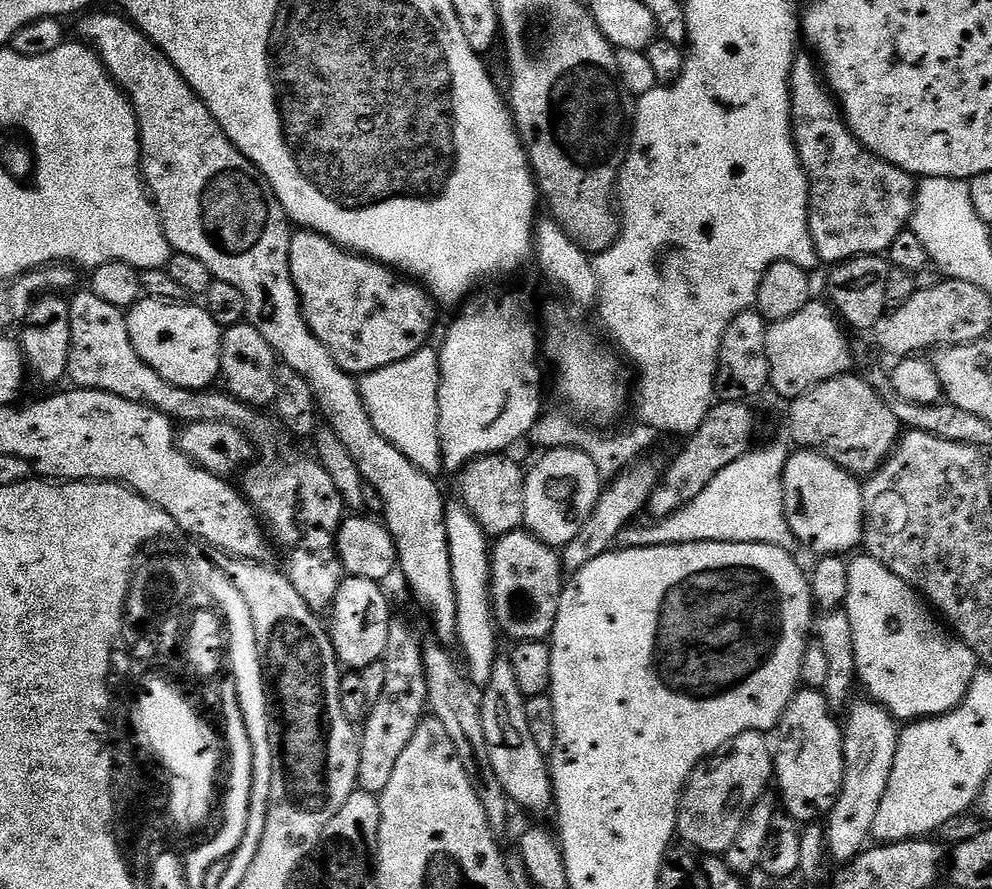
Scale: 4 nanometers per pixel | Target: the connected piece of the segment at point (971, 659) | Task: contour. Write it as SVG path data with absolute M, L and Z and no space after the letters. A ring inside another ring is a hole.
M860 554L856 558L848 565L850 590L846 611L850 630L854 630L859 687L864 687L871 699L900 722L953 712L966 698L976 676L976 655L937 619L924 597L898 574L886 570L873 556Z

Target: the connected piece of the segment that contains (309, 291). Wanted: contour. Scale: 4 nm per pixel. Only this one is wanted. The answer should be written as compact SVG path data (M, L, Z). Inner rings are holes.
M307 230L293 231L290 242L290 274L300 295L300 305L310 330L316 335L318 342L322 342L322 346L330 350L330 358L334 358L334 362L338 362L342 370L357 378L377 372L394 362L402 362L429 343L432 327L436 324L438 305L427 288L367 256L339 248L327 236Z

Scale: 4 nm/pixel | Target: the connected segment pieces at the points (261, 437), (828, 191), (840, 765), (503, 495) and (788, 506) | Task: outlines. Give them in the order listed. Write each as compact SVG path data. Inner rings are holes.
M91 290L79 292L75 293L76 297L71 297L68 306L70 358L67 379L73 380L71 383L77 388L102 390L135 404L157 408L176 422L193 424L199 420L217 420L247 432L258 445L259 459L247 465L243 473L243 499L264 524L268 523L266 532L271 543L284 551L283 567L294 590L302 594L306 606L310 606L313 612L327 613L336 601L338 586L346 575L336 553L336 535L346 509L342 494L338 494L330 474L326 474L323 466L311 455L303 456L298 449L276 440L275 434L268 429L268 420L264 417L267 415L249 408L241 400L235 400L227 391L195 392L166 382L166 378L146 366L138 350L134 350L125 309L110 306L110 302L98 298L98 294Z
M797 55L792 63L788 79L792 95L792 137L798 150L798 158L808 176L808 233L814 242L814 250L828 266L844 264L856 256L878 256L887 253L888 247L912 223L912 212L916 209L917 181L909 172L878 158L866 150L854 138L844 121L844 113L836 97L828 90L817 61L811 55Z
M801 687L792 696L784 711L784 719L778 725L780 745L774 748L774 784L780 787L778 800L783 811L804 826L827 817L844 785L844 730L841 721L832 716L835 716L834 710L826 702L823 691Z
M504 454L480 456L470 461L459 473L459 499L489 537L505 536L507 532L517 531L523 525L525 475L525 469L519 463L508 460Z
M796 450L789 455L786 462L782 490L784 491L786 522L794 534L797 545L804 547L805 544L810 551L817 552L815 555L820 558L843 557L848 554L844 552L855 553L861 547L864 539L864 489L857 477L842 470L834 462L830 462L828 458L817 452Z

